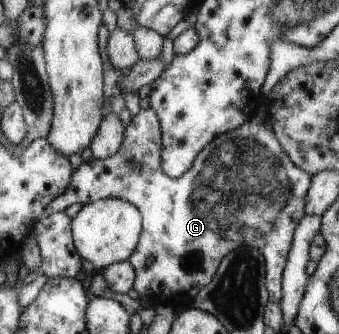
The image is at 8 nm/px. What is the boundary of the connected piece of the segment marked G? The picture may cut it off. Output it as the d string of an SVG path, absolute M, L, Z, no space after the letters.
M152 108L139 110L136 115L131 116L130 123L126 125L123 131L123 138L119 147L119 150L104 159L90 158L82 163L73 171L70 178L69 185L60 195L57 195L43 211L43 217L50 214L63 211L72 203L84 204L102 199L102 198L118 198L126 200L128 203L134 204L141 212L141 233L137 239L137 246L133 249L133 253L129 255L128 263L135 271L132 288L139 297L146 297L150 299L154 305L164 304L170 306L173 309L185 309L190 307L190 303L196 297L198 291L202 287L206 286L213 278L213 275L217 271L217 267L221 263L221 259L226 254L236 249L251 249L256 248L262 254L265 261L265 288L268 292L268 299L270 302L278 302L281 298L281 275L284 273L285 263L289 261L289 253L293 247L294 230L298 225L298 222L305 217L305 195L309 191L309 187L312 183L312 177L302 168L295 165L292 160L282 151L280 141L277 136L273 134L268 125L264 125L264 121L260 121L259 118L254 115L252 118L244 122L241 126L238 126L236 130L232 130L228 134L222 134L206 145L200 151L193 162L193 165L185 171L184 174L177 178L171 178L167 176L161 168L161 138L160 138L160 123L157 118L156 112Z

